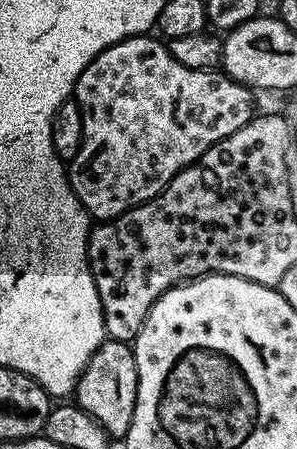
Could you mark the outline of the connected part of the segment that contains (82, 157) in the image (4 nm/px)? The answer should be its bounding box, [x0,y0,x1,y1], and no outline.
[66,35,254,221]

